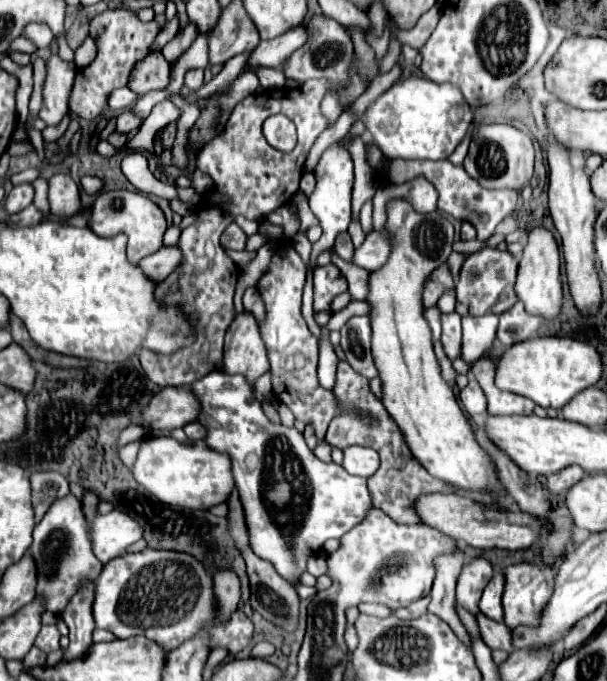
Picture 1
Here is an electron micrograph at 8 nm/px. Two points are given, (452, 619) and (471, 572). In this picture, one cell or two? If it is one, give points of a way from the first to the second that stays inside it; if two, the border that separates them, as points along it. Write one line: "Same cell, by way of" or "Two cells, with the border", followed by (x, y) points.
Two cells, with the border (457, 605), (455, 590), (457, 587), (458, 577), (462, 572), (462, 567), (468, 562), (469, 559)

